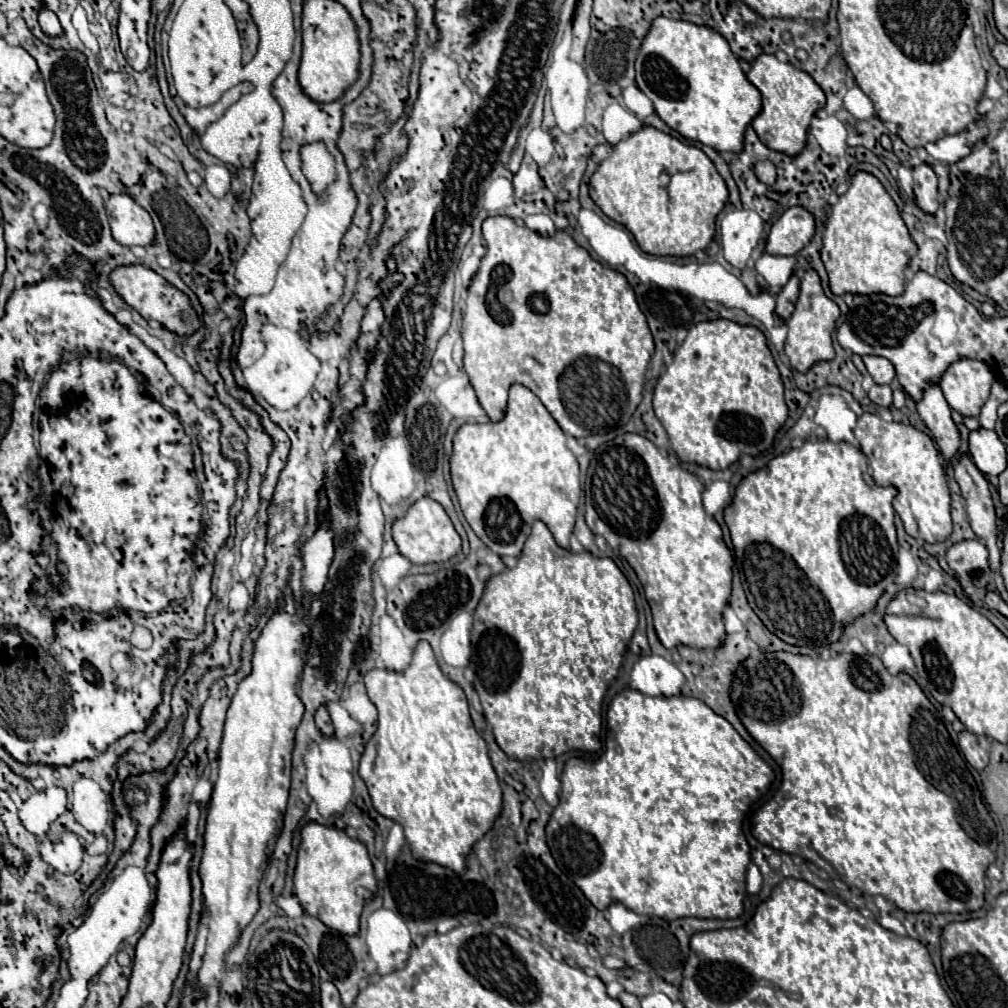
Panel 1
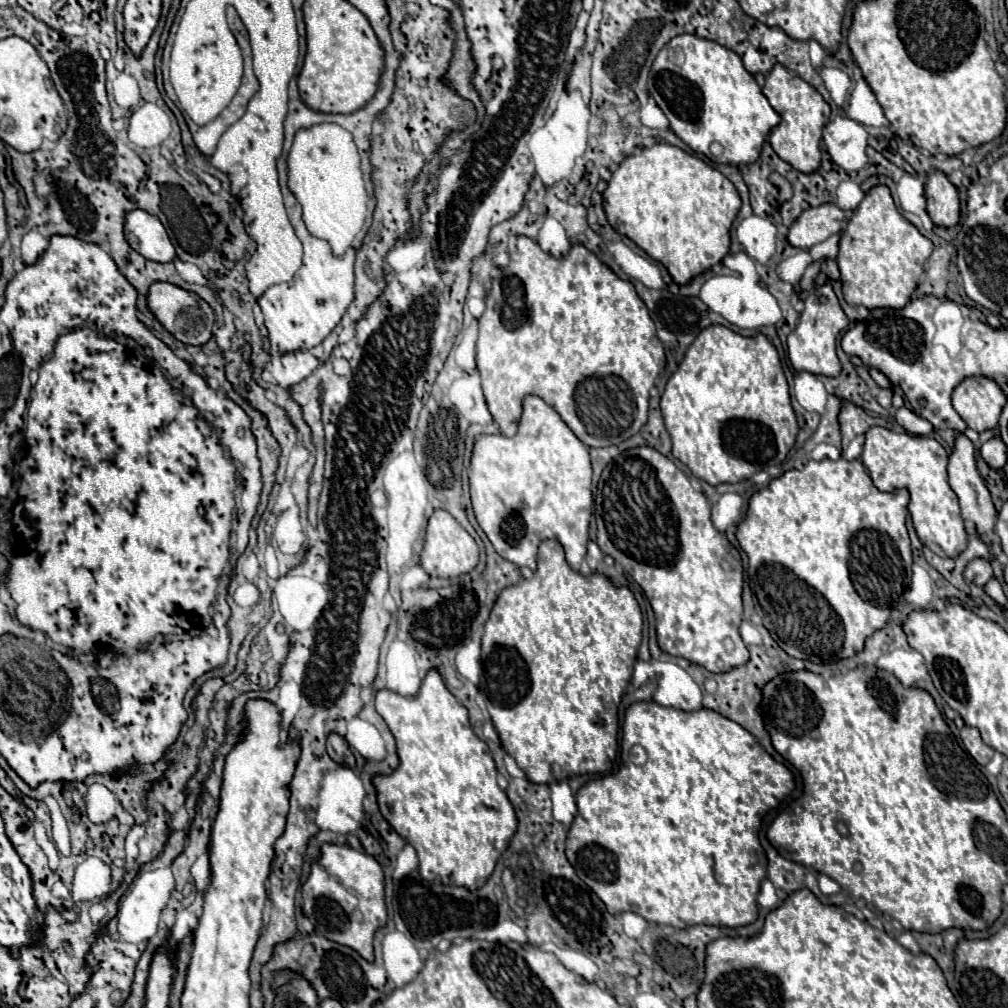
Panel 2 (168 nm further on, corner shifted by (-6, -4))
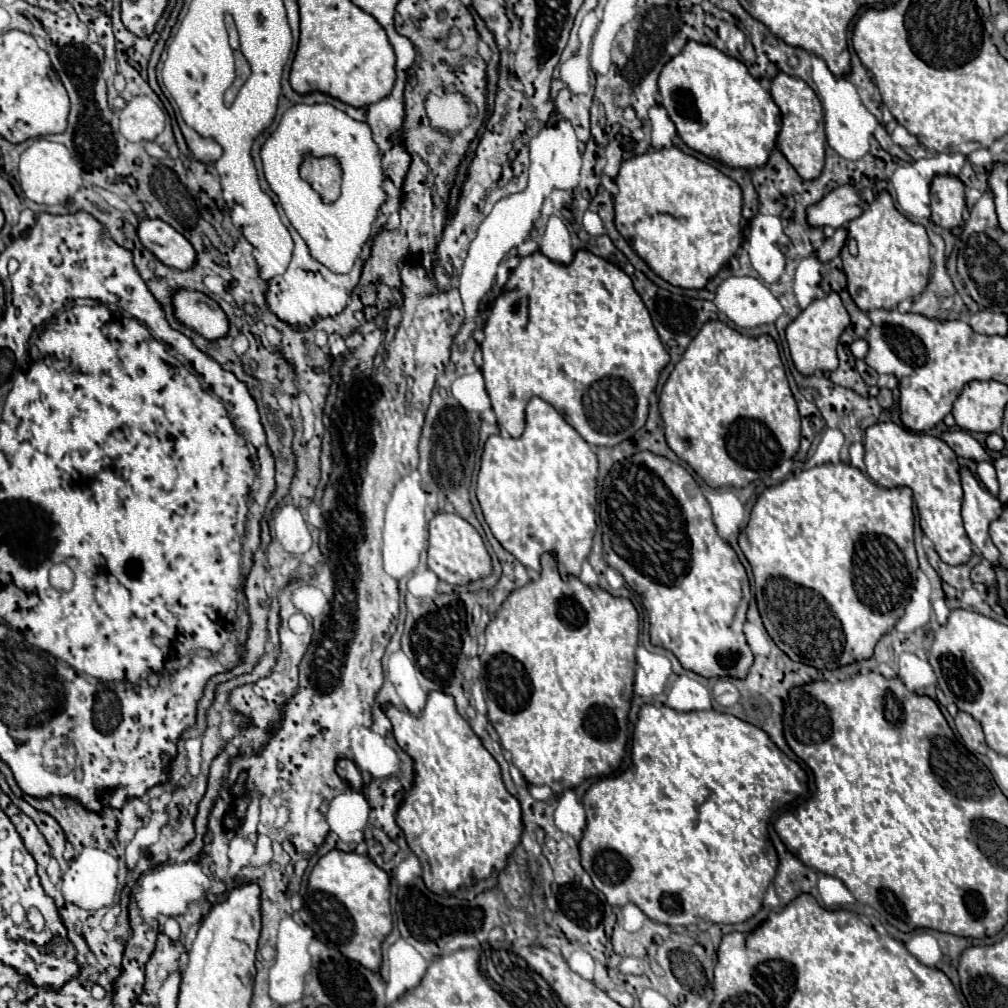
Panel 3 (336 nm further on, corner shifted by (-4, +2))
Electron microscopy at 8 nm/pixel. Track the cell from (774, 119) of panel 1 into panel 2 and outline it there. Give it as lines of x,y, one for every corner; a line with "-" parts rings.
776,63
776,67
766,75
762,93
768,97
770,105
780,115
780,123
768,135
768,141
776,155
780,155
780,159
784,159
802,173
816,171
820,165
822,127
830,117
830,105
810,83
806,83
798,75
790,75
790,71
780,63

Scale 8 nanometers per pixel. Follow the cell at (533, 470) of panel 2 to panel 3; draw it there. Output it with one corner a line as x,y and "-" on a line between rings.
532,397
526,407
526,431
522,437
502,439
500,435
492,435
486,441
476,495
494,537
526,569
540,571
540,557
544,553
552,553
560,563
562,577
578,577
582,563
590,555
596,533
596,477
598,459
594,449
550,403
542,401
540,397

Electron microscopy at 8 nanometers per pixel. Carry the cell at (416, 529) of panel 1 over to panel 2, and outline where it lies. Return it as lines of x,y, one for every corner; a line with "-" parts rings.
434,509
432,517
428,519
424,547
420,553
422,569
432,577
456,577
460,573
468,573
478,565
478,547
470,533
460,527
460,523
444,509

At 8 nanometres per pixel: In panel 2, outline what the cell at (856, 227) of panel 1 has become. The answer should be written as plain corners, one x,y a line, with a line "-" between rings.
886,185
872,187
852,211
844,231
840,231
840,251
836,261
846,303
864,305
868,309
902,309
910,301
930,253
932,241
898,213
890,189

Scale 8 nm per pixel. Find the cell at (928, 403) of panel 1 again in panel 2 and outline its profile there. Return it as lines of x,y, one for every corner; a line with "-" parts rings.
956,433
954,437
954,451
948,459
948,483
952,487
952,491
958,495
960,507
962,507
962,515
964,519
972,521
978,529
978,533
982,535
982,539
986,543
992,543
994,539
994,523
996,523
996,509
990,501
990,493
976,469
976,461
974,461
974,445
972,441
964,435
964,433

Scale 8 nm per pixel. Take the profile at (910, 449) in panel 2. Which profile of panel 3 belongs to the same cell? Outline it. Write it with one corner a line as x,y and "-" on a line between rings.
876,423
866,429
866,473
880,487
910,487
920,513
920,527
934,541
934,549
948,565
964,565
972,557
972,543
964,531
960,505
962,483
956,453
938,437
912,433
896,423

